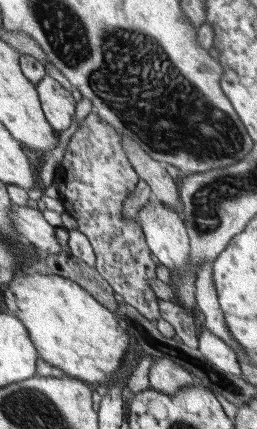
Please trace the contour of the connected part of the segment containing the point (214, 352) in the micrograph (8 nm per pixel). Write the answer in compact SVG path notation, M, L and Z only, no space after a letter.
M207 328L201 329L199 333L197 331L196 349L213 366L231 373L233 376L241 376L241 369L239 368L236 354L227 344L215 337L213 333L209 333Z

